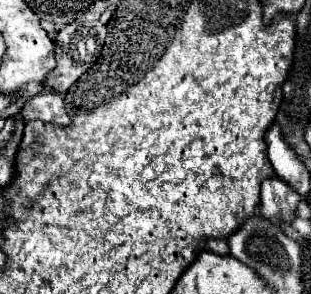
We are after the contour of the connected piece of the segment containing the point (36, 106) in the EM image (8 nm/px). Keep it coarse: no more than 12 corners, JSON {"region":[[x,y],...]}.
{"region":[[51,89],[29,99],[25,121],[67,127],[71,117],[63,97]]}

